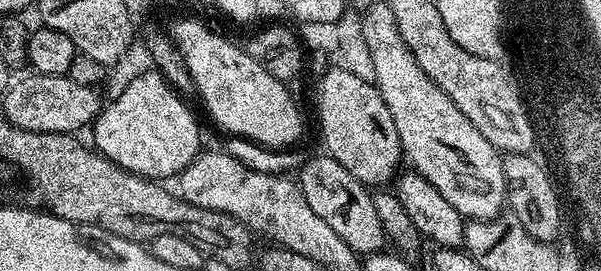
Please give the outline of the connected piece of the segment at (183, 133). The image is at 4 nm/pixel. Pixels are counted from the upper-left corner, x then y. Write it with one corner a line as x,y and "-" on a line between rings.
157,70
142,72
123,86
122,93
107,108
105,105
99,111
92,125
93,147
117,168
126,168
137,176
159,182
165,181
165,176
177,177
203,147
198,120
185,103

